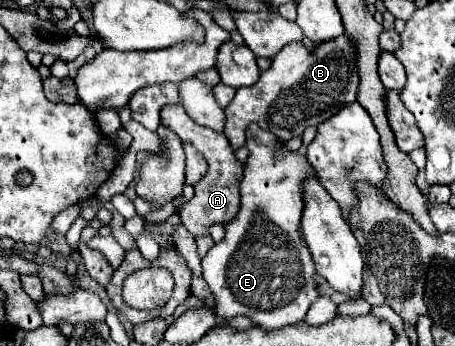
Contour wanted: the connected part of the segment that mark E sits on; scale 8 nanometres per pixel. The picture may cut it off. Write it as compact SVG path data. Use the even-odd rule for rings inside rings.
M250 124L246 130L246 148L250 154L240 182L240 210L230 222L224 224L226 236L208 250L208 254L202 258L202 268L204 280L208 282L208 288L216 300L214 310L220 318L230 320L236 316L246 316L262 330L276 330L294 322L302 322L312 300L318 298L316 282L312 278L314 262L300 232L304 212L302 188L308 178L316 178L316 172L304 154L286 150L272 132L262 130L256 124Z

